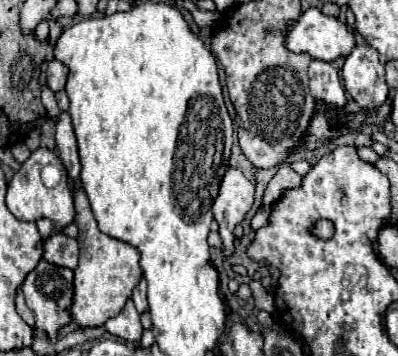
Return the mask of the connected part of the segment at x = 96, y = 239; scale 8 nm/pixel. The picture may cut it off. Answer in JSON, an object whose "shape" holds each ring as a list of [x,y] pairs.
{"shape":[[[82,188],[74,190],[74,204],[76,204],[76,224],[80,228],[78,234],[80,262],[78,268],[74,270],[74,302],[70,306],[70,318],[78,328],[98,328],[112,316],[120,314],[126,300],[132,296],[134,286],[140,282],[142,278],[142,270],[138,264],[140,254],[130,244],[100,232]]]}

